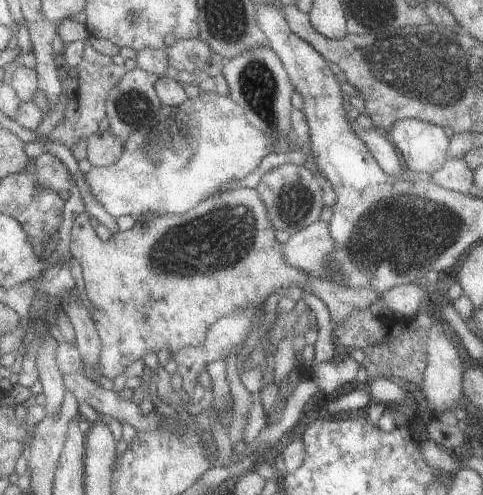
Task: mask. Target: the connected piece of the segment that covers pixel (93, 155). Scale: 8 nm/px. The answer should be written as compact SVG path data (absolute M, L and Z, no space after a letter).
M108 131L90 135L87 140L87 159L92 167L107 167L114 164L124 152L126 143Z

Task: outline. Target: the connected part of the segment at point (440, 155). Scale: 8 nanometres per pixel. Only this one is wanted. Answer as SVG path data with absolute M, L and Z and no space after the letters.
M416 119L395 120L388 136L400 150L408 171L432 174L452 154L444 127Z

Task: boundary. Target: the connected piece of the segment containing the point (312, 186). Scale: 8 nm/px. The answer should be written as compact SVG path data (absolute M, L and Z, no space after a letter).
M286 162L265 172L258 186L260 200L268 209L268 216L274 230L283 230L294 234L305 229L320 218L324 208L322 187L313 170L294 163Z

